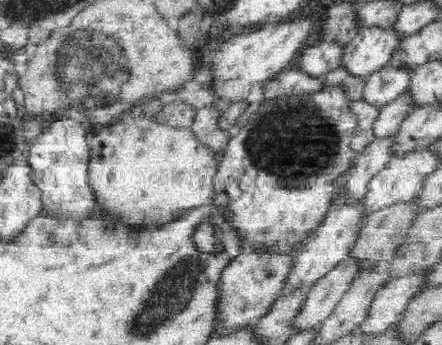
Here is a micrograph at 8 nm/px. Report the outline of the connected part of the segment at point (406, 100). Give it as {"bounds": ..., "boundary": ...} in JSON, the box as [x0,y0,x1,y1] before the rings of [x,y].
{"bounds":[374,90,417,138],"boundary":[[[411,90],[405,91],[399,98],[382,107],[374,128],[376,138],[398,135],[404,120],[416,108],[417,102],[415,102],[415,96]]]}

